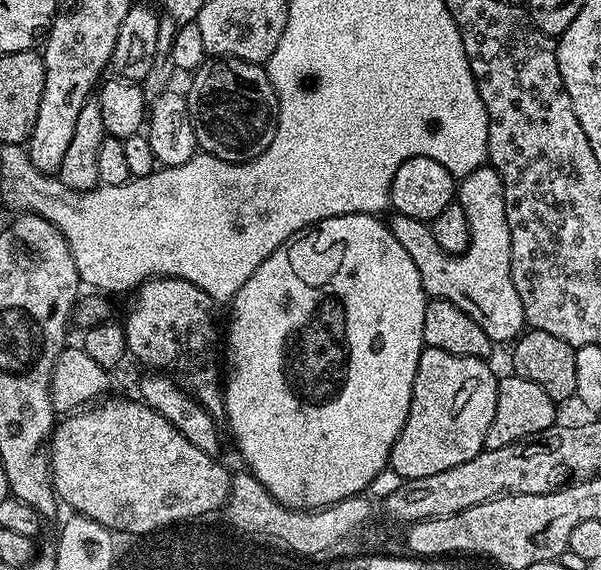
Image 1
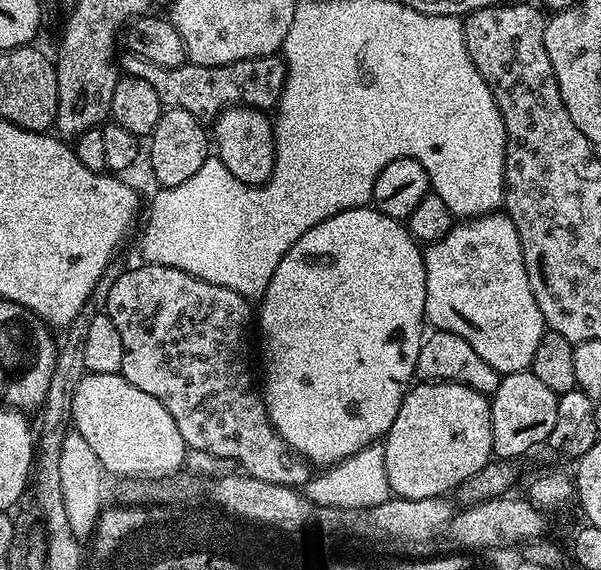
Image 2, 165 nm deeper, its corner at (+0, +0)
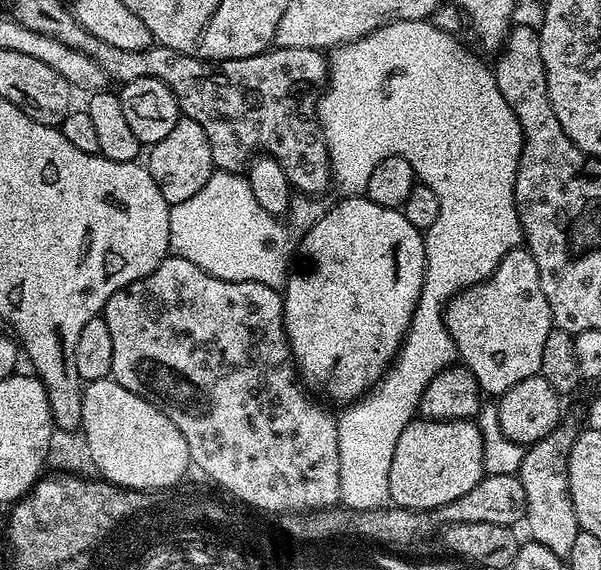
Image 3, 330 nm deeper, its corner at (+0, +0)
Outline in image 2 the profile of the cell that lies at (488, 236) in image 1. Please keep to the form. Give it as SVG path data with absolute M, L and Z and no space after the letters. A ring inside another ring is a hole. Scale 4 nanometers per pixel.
M503 210L487 216L473 216L453 223L452 229L441 240L431 241L423 249L426 266L426 302L424 315L433 329L453 332L458 338L466 338L482 362L490 362L501 374L523 372L531 369L534 350L542 342L546 325L538 302L534 302L534 290L530 290L530 278L526 278L526 262L522 258L522 246L518 242L518 230Z

